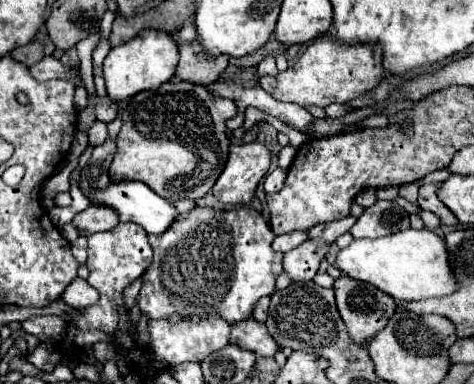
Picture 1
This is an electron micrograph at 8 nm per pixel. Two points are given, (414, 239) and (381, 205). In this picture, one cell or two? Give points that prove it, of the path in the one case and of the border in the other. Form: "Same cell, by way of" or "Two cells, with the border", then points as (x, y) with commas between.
Two cells, with the border (354, 239), (383, 238), (384, 236), (389, 236), (390, 234), (395, 234), (396, 232), (407, 230), (410, 227)

